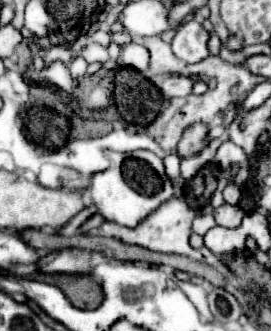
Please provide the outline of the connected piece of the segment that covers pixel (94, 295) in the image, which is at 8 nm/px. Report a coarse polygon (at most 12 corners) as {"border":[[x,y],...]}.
{"border":[[54,276],[76,308],[92,310],[104,300],[90,276]]}

